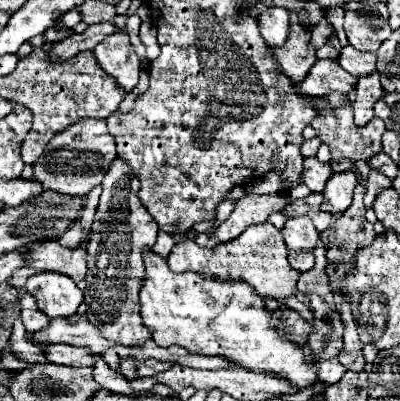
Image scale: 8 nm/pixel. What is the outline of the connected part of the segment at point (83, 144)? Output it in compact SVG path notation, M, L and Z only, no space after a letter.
M78 120L76 124L68 126L64 132L58 132L44 150L44 156L34 164L36 180L44 180L48 188L58 190L60 194L68 196L86 196L94 186L102 182L108 166L118 158L116 154L116 140L108 132L106 120Z

